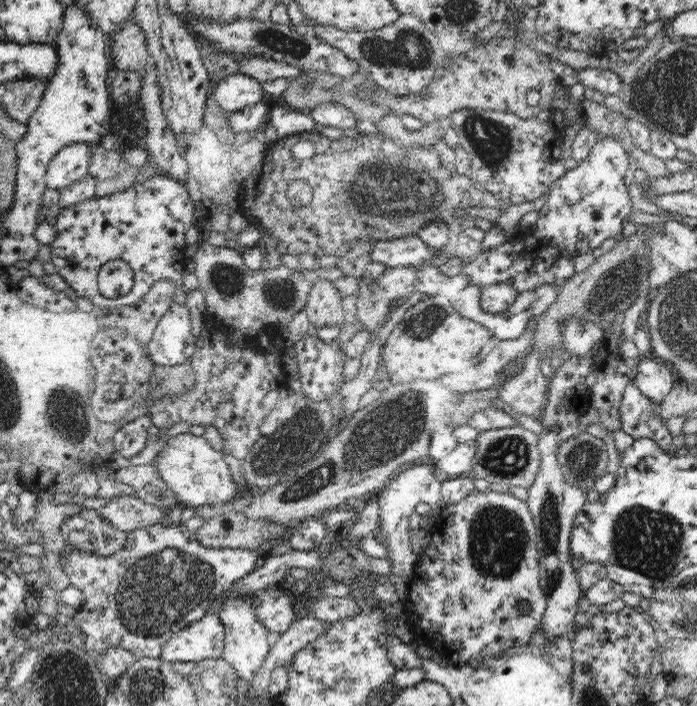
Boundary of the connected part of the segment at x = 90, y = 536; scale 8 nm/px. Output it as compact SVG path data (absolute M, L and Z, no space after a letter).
M96 505L68 515L61 524L61 535L70 551L94 552L98 557L112 557L123 550L128 533L110 525L98 515Z

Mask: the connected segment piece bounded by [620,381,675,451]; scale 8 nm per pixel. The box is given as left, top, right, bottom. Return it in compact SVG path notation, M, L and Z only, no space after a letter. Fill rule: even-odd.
M630 381L620 404L621 438L626 441L650 438L664 451L673 448L672 433L666 427L666 420L658 415L660 403L648 398Z

